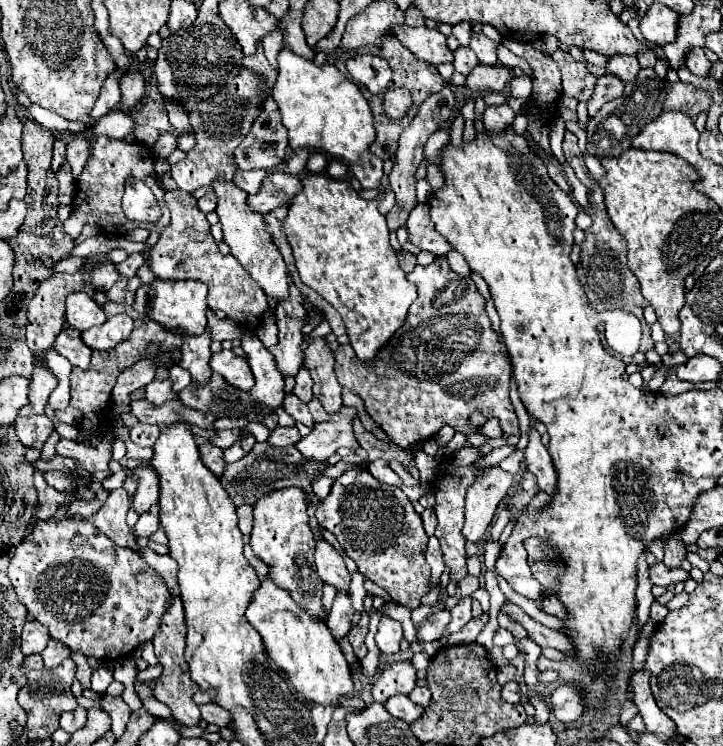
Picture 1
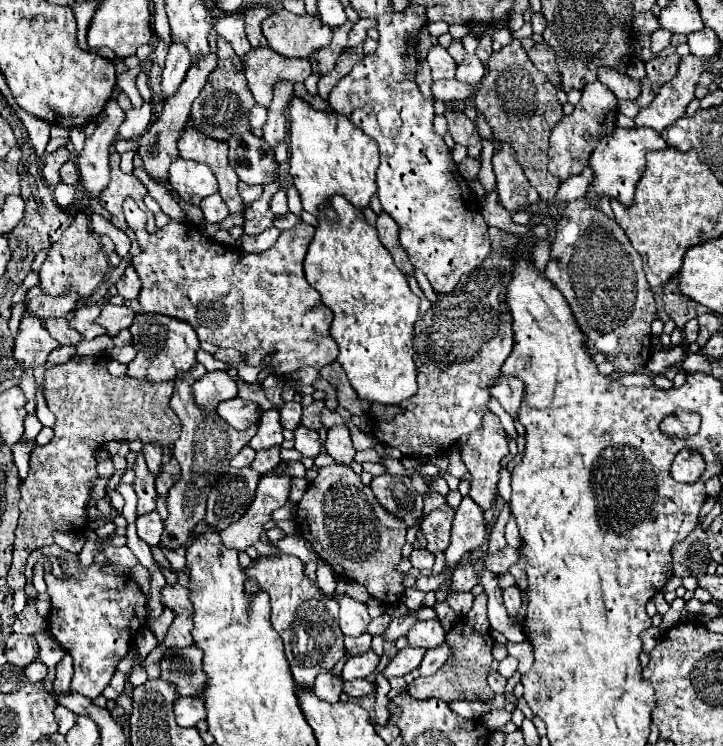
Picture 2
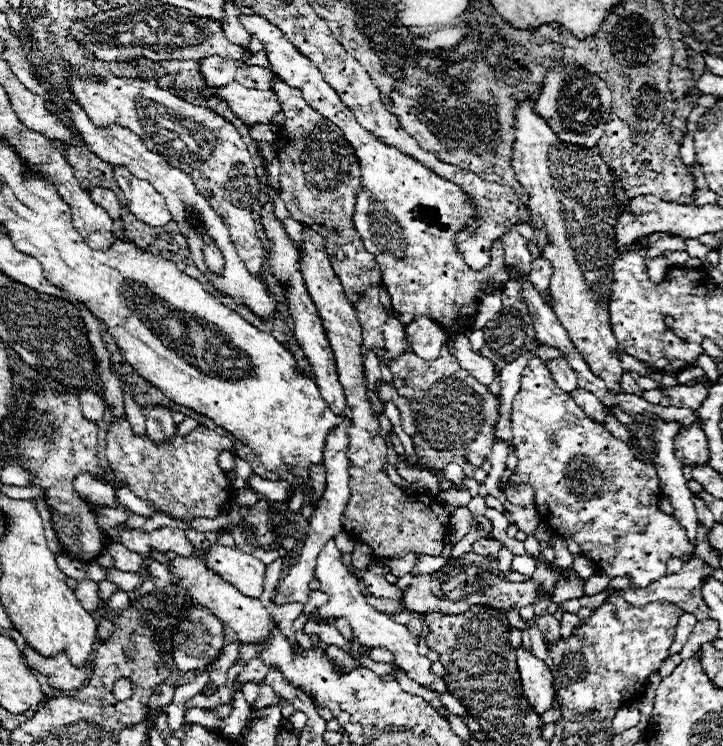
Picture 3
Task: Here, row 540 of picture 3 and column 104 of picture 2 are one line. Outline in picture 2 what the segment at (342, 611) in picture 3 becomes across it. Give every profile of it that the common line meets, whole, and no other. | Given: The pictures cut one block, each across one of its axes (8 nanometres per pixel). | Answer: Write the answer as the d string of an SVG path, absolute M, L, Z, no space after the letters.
M96 304L74 310L74 314L70 318L70 326L74 330L78 330L84 336L84 340L92 340L96 336L102 336L102 334L106 334L106 330L96 324L98 314L100 314L100 306L96 306Z

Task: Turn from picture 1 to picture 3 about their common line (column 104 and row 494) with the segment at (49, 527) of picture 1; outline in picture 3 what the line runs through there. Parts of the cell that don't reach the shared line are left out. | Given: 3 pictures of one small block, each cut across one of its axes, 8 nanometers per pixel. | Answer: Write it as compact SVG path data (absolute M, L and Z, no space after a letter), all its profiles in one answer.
M532 358L522 370L520 390L512 404L510 430L518 456L518 466L512 480L530 482L536 492L536 510L540 518L560 536L572 538L584 552L582 556L590 558L594 564L600 564L610 578L630 574L630 586L642 588L666 574L666 562L672 556L682 558L692 554L694 548L690 542L686 542L686 532L682 532L682 526L678 526L678 522L674 522L674 518L664 514L658 506L660 484L654 466L636 460L626 442L614 438L600 422L586 416L572 396L558 388L550 376L550 370L540 358Z

